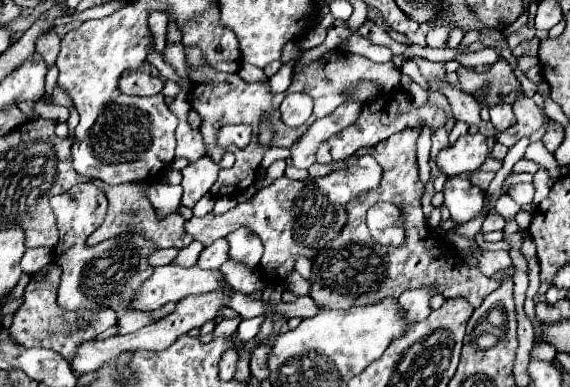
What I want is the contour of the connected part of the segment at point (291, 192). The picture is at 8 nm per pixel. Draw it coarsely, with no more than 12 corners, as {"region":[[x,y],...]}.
{"region":[[369,156],[303,182],[279,178],[223,216],[193,216],[203,246],[237,228],[263,242],[281,284],[345,226],[345,206],[379,186]]}

